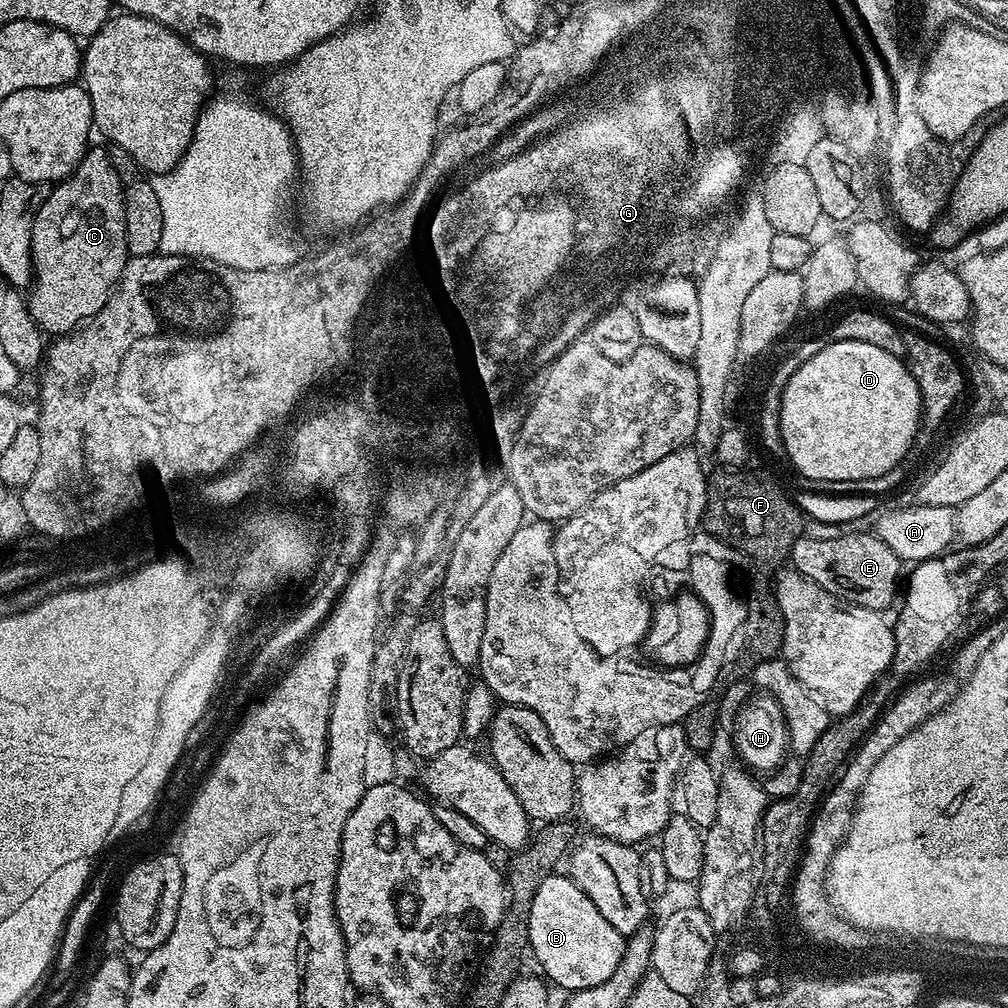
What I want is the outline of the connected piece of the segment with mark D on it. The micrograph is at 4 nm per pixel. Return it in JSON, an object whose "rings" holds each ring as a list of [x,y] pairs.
{"rings":[[[843,340],[842,342],[827,344],[822,350],[818,350],[818,354],[814,354],[806,362],[802,362],[802,366],[794,371],[782,394],[781,438],[785,446],[784,456],[797,468],[798,471],[796,472],[806,479],[826,479],[829,482],[858,482],[859,479],[877,478],[878,475],[894,469],[894,466],[905,463],[906,457],[904,455],[907,454],[908,447],[914,444],[921,427],[920,391],[918,390],[918,382],[914,382],[907,363],[899,356],[886,354],[886,350],[881,350],[879,346],[870,346],[870,342]]]}

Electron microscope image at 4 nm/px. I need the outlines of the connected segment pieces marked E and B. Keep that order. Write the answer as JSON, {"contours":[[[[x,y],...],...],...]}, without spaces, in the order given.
{"contours":[[[[851,532],[839,538],[810,538],[802,535],[794,543],[789,554],[791,567],[822,586],[838,598],[851,604],[866,606],[870,610],[883,613],[898,600],[898,580],[902,562],[886,543],[874,532]]],[[[560,875],[548,876],[546,882],[538,886],[538,894],[534,894],[534,902],[530,906],[528,946],[531,955],[536,955],[540,963],[539,971],[553,985],[556,983],[558,987],[565,988],[565,993],[571,994],[602,986],[602,982],[606,982],[606,978],[618,970],[626,938],[614,930],[606,918],[602,918],[598,906],[590,902],[590,898],[575,884],[571,875]]]]}

